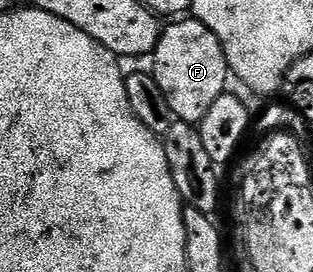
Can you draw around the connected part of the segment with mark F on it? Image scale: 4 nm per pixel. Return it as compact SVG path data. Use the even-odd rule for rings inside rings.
M178 18L167 24L170 25L162 28L162 36L152 53L152 75L160 90L164 90L164 98L168 98L168 106L175 117L198 126L204 114L208 114L212 102L227 91L226 79L229 81L232 73L220 46L220 38L216 38L208 26L193 18Z

